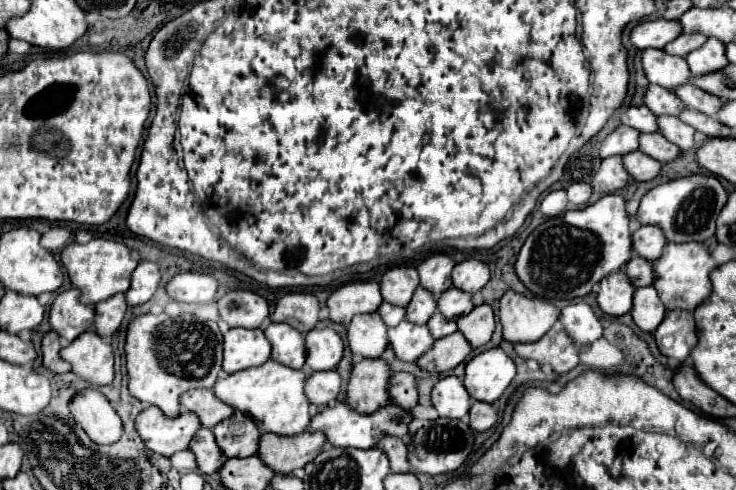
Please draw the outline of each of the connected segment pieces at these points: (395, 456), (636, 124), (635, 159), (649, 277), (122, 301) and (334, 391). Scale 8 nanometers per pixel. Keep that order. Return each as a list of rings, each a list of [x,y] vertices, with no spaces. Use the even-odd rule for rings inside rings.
[[[384,440],[384,444],[378,444],[378,448],[386,450],[392,472],[412,472],[408,460],[408,446],[402,440]]]
[[[630,106],[622,112],[620,116],[620,122],[630,126],[630,128],[636,128],[638,132],[656,132],[658,126],[656,126],[656,116],[646,108],[646,106]]]
[[[640,150],[628,152],[626,156],[622,156],[622,162],[624,162],[624,168],[628,170],[628,174],[634,180],[652,180],[652,178],[658,176],[658,172],[662,168],[662,164],[658,160],[646,156]]]
[[[634,256],[628,264],[626,264],[626,272],[628,276],[632,276],[634,284],[636,286],[652,286],[654,280],[656,280],[656,274],[654,274],[654,264],[640,258],[640,256]]]
[[[120,294],[120,296],[112,296],[112,300],[104,300],[96,304],[94,308],[96,308],[96,332],[100,336],[110,338],[120,328],[128,304],[126,304],[126,296]]]
[[[336,370],[312,372],[308,378],[308,400],[312,404],[328,404],[336,400],[342,388],[342,378]]]

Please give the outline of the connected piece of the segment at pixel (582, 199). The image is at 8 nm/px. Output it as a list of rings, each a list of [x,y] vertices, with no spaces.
[[[576,182],[566,192],[568,192],[570,206],[584,206],[588,202],[590,194],[592,194],[592,188],[588,184],[584,184],[584,182]]]

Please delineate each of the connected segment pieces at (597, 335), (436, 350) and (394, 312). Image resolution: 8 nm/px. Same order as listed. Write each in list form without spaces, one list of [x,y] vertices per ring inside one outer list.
[[[586,302],[564,306],[560,312],[560,324],[578,344],[592,344],[604,336],[600,318]]]
[[[454,332],[450,336],[436,340],[436,346],[432,346],[432,352],[428,352],[428,356],[420,356],[418,364],[428,372],[440,374],[440,372],[454,370],[460,362],[466,360],[470,352],[472,352],[472,346],[466,340],[466,336],[462,336],[460,332]]]
[[[382,302],[382,306],[378,308],[378,312],[380,312],[380,316],[384,316],[384,322],[386,322],[388,326],[396,326],[396,324],[400,324],[402,320],[406,320],[406,308],[394,306],[394,304],[390,304],[390,302]]]

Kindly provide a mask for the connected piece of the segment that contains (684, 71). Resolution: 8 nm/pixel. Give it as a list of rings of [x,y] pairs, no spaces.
[[[648,48],[642,52],[642,70],[650,84],[662,88],[676,88],[688,82],[688,64],[680,56],[668,56],[664,50]]]

